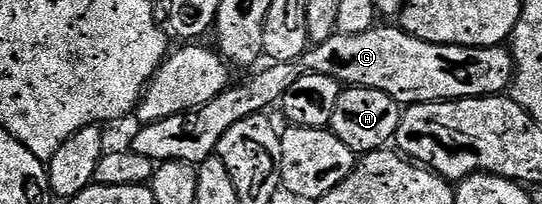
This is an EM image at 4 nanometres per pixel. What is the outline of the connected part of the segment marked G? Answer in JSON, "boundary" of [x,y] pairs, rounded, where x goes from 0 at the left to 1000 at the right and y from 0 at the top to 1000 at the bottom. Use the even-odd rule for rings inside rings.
{"boundary":[[[692,132],[670,162],[618,157],[603,201],[585,206],[583,245],[563,255],[557,284],[537,289],[526,309],[504,309],[485,358],[476,363],[469,397],[456,417],[419,426],[399,485],[376,505],[365,534],[349,534],[343,554],[327,554],[310,583],[279,593],[260,618],[262,637],[247,672],[245,745],[258,760],[273,760],[286,799],[303,789],[338,789],[349,809],[367,814],[375,789],[397,765],[404,745],[410,686],[443,603],[446,583],[458,583],[474,554],[491,554],[496,515],[511,520],[546,407],[570,358],[605,368],[613,387],[629,397],[633,422],[659,426],[664,436],[692,436],[708,446],[708,466],[723,466],[745,525],[758,515],[788,515],[799,495],[847,495],[865,475],[915,475],[932,461],[943,431],[952,333],[946,255],[924,221],[900,230],[806,221],[784,206],[782,191],[764,186],[736,132],[705,142]]]}

